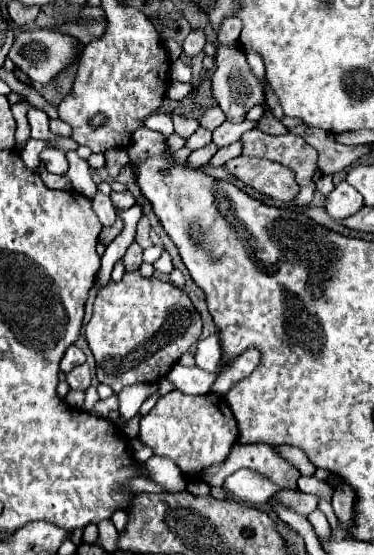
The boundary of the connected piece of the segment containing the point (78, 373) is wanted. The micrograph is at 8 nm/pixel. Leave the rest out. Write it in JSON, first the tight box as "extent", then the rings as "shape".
{"extent":[67,364,91,390],"shape":[[[81,364],[77,368],[73,368],[67,374],[67,384],[71,386],[71,390],[87,390],[91,384],[91,376],[89,376],[89,366]]]}

